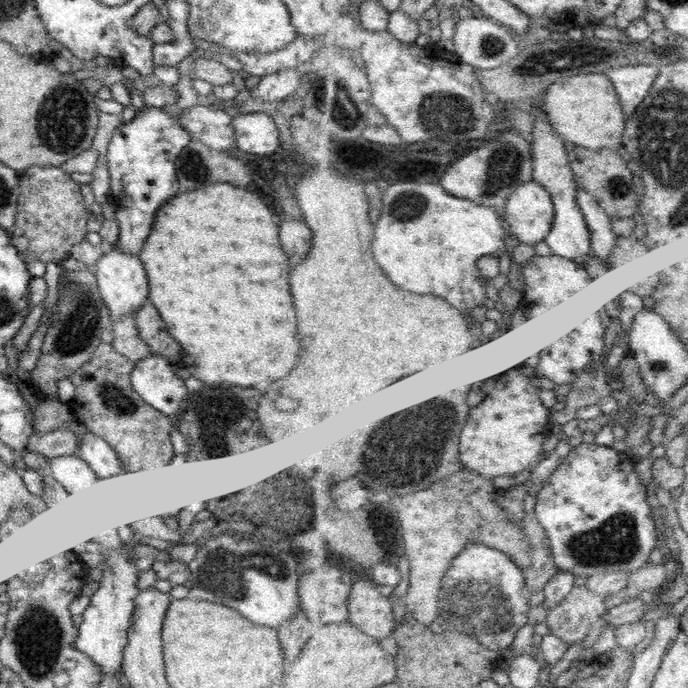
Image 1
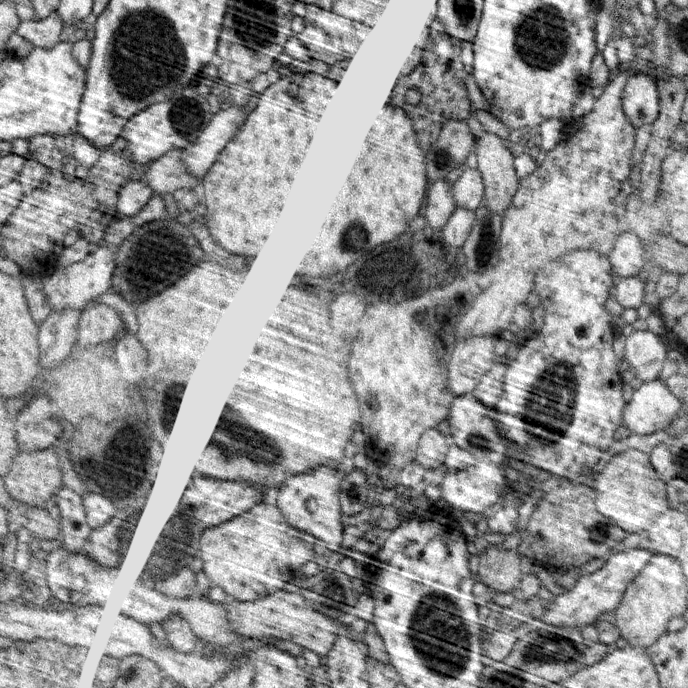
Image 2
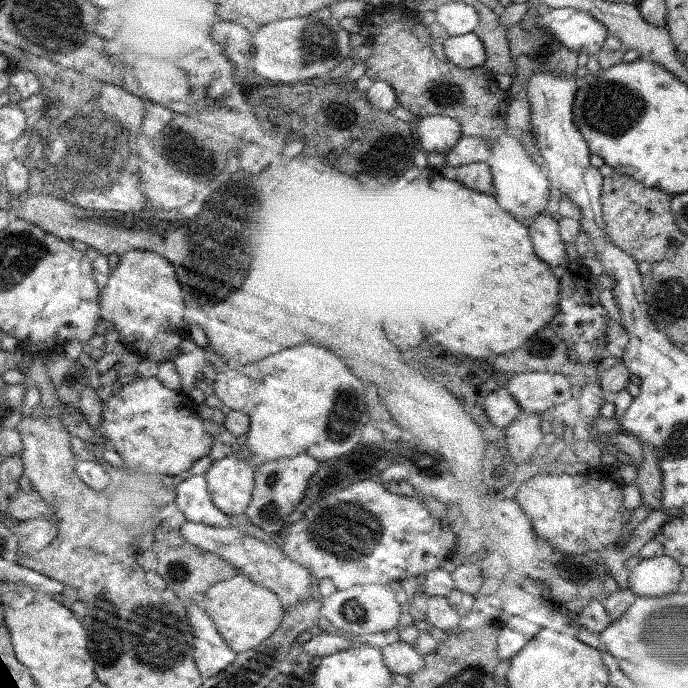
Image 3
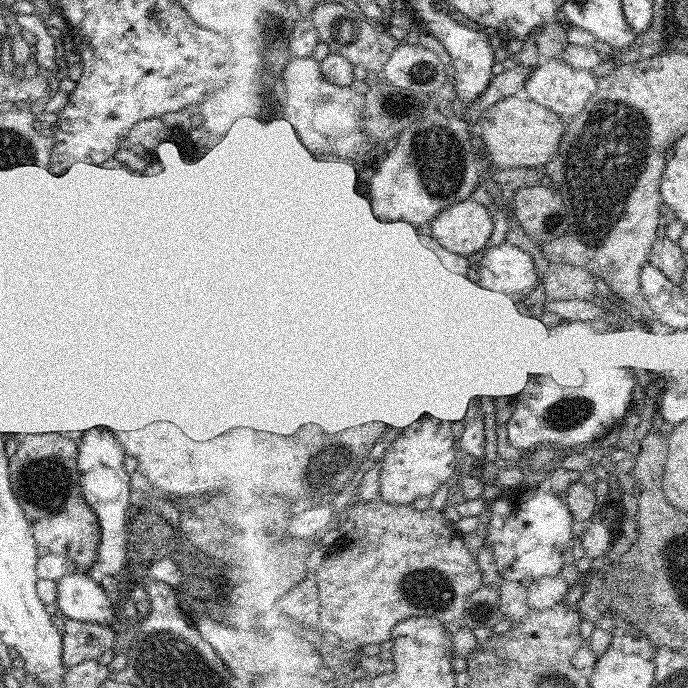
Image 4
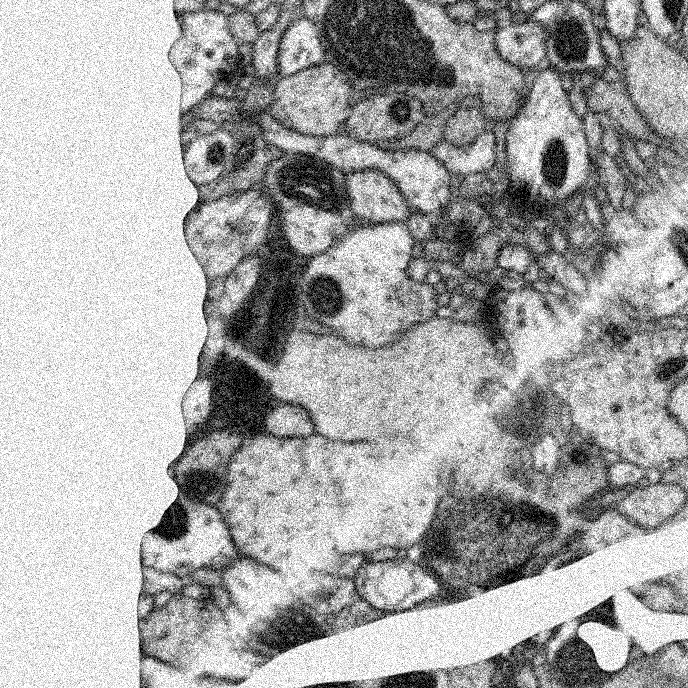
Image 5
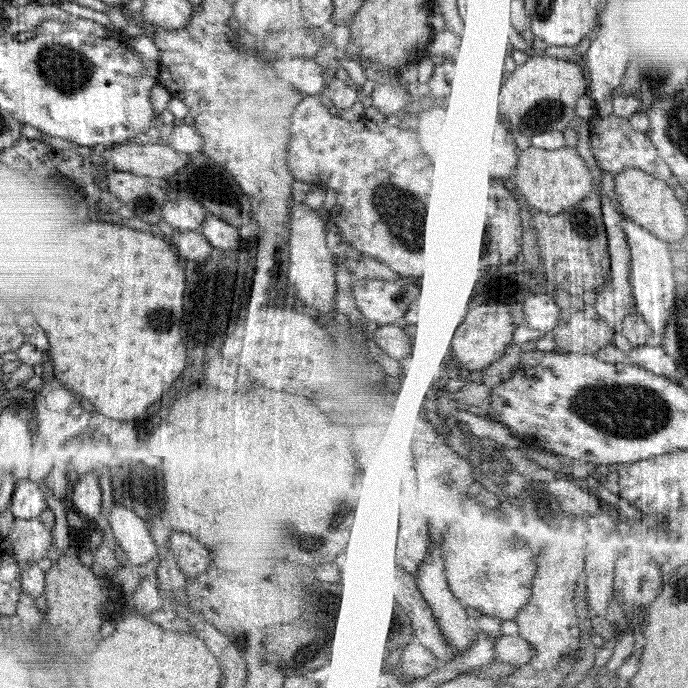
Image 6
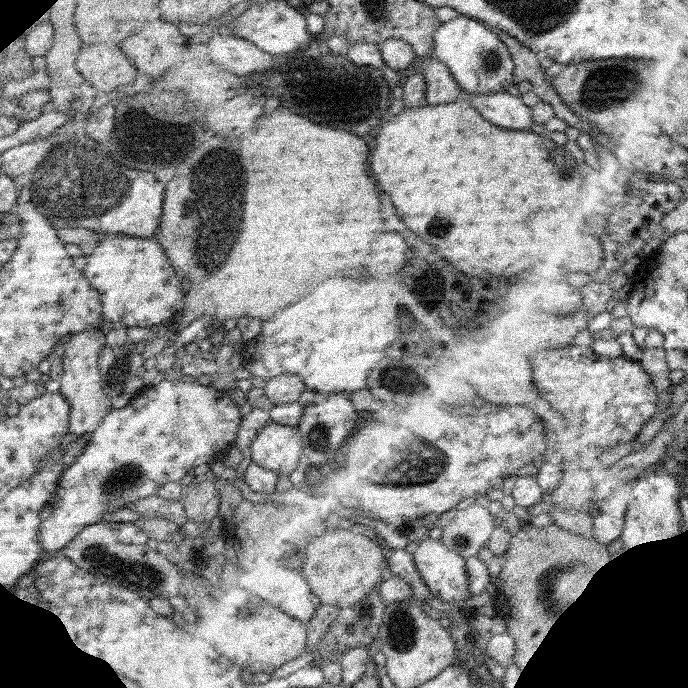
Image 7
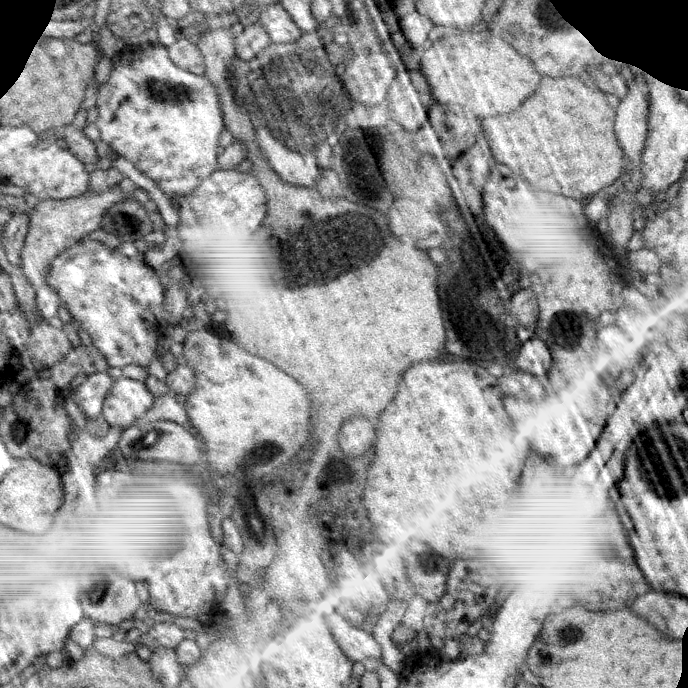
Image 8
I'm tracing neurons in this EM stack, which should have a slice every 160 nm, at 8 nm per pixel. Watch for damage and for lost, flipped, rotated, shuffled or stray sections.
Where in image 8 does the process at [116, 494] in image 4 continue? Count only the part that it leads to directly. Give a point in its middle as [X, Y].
[534, 358]

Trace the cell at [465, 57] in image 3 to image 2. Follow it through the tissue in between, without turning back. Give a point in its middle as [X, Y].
[161, 24]

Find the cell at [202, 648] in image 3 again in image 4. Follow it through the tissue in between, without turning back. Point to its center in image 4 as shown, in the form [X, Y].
[556, 84]

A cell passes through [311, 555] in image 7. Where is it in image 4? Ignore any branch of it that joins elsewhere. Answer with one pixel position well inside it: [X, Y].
[518, 133]

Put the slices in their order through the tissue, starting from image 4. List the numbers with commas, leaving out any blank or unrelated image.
4, 5, 1, 3, 8, 7, 2, 6

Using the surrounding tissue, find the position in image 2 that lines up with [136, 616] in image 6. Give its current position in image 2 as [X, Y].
[33, 286]

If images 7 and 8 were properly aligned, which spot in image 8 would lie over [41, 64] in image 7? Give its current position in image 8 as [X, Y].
[391, 30]

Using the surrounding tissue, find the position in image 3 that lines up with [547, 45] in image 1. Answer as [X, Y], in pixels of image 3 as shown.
[306, 644]

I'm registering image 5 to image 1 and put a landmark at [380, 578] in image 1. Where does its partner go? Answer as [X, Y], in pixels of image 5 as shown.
[637, 484]

